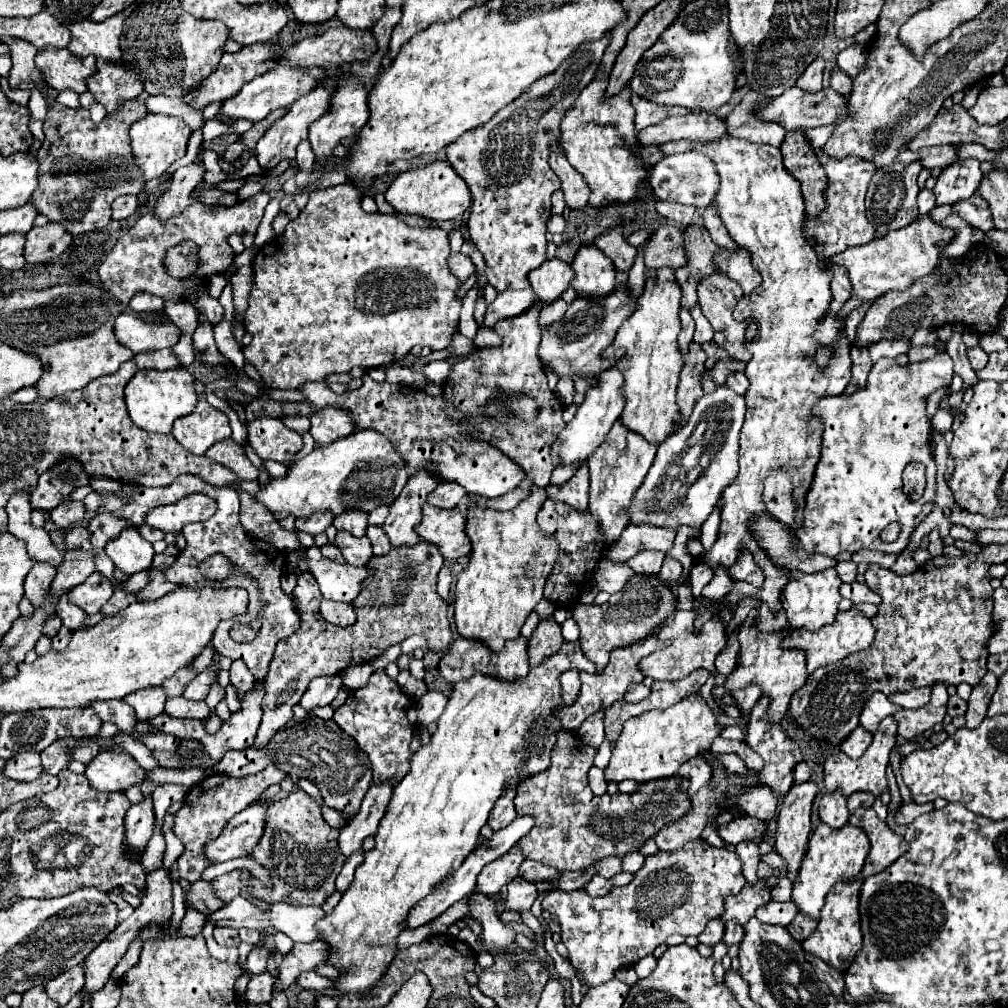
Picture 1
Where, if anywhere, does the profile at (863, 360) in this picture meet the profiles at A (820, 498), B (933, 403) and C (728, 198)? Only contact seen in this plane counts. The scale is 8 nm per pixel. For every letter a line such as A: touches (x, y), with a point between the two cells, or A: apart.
A: touches (864, 386)
B: apart
C: touches (850, 369)

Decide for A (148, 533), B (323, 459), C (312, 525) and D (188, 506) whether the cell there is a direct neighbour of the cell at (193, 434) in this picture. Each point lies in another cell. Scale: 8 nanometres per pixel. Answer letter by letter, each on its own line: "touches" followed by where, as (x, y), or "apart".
A: apart
B: apart
C: apart
D: apart

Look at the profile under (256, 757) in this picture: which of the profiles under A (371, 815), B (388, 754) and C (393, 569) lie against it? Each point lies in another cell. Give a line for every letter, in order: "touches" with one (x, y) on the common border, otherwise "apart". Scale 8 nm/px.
A: touches (361, 803)
B: touches (358, 746)
C: touches (271, 737)

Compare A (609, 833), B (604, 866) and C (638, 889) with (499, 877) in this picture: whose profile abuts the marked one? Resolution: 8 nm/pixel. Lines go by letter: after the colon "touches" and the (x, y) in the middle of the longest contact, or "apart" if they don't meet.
A: touches (521, 850)
B: apart
C: apart

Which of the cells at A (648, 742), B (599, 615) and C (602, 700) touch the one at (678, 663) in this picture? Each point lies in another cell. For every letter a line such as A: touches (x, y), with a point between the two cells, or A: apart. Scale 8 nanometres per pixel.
A: touches (712, 710)
B: touches (667, 617)
C: touches (650, 654)

